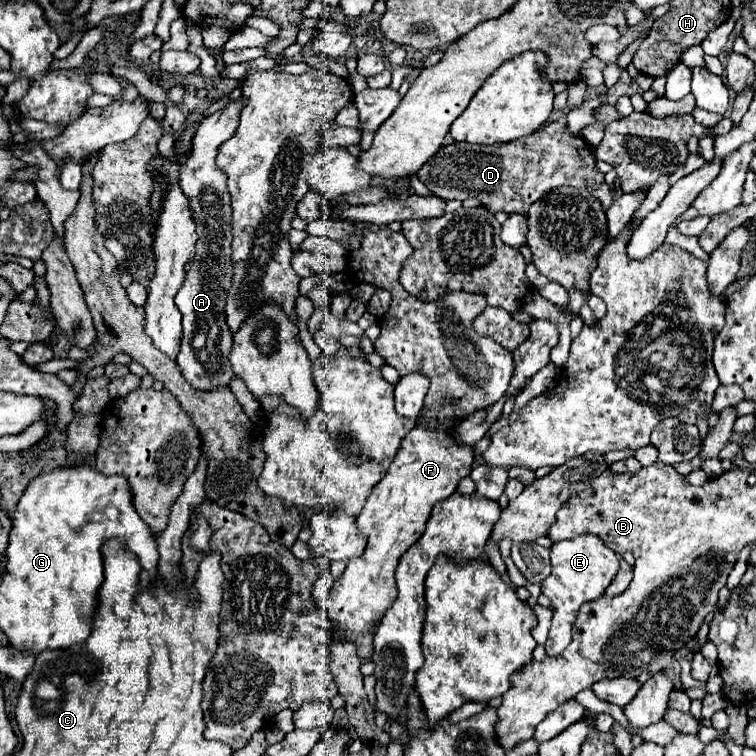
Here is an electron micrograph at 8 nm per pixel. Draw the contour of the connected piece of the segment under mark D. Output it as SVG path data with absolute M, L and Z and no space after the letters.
M564 117L540 127L540 131L524 139L514 139L510 143L444 145L418 171L418 179L442 199L464 201L468 197L476 197L490 213L506 211L520 215L526 215L530 205L550 189L570 185L583 193L593 194L605 183L604 177L596 169L596 149L582 137L568 133Z

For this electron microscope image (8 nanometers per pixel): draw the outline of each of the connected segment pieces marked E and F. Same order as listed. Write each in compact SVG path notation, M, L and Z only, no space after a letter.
M580 535L574 539L564 539L552 545L552 573L542 581L542 593L552 603L552 627L548 641L544 643L548 655L560 655L572 639L572 627L578 617L578 609L586 601L600 599L606 587L612 583L620 569L620 557L604 545L598 535Z
M416 425L404 437L388 475L384 475L372 489L362 513L356 517L356 527L368 541L364 555L350 559L342 577L332 585L330 595L318 601L318 607L330 617L336 635L354 641L358 635L364 635L366 629L378 627L380 619L396 599L394 571L400 557L422 537L432 507L452 497L458 483L470 475L472 463L472 447L456 443L446 427L430 431Z

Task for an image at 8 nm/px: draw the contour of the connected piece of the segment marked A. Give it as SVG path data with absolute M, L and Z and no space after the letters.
M244 97L228 103L224 109L202 119L194 135L194 147L188 161L180 167L180 187L188 195L192 205L192 217L196 221L196 255L192 259L192 271L188 279L176 293L176 305L184 315L184 335L178 353L178 367L184 379L200 391L212 391L216 387L226 387L234 379L228 355L232 349L232 333L224 323L224 295L232 279L230 265L230 241L232 241L232 211L230 195L226 189L226 175L216 165L216 151L220 143L230 139L238 127L240 113L244 109Z

